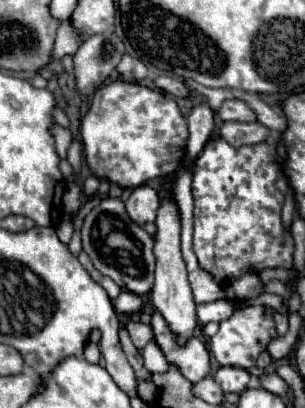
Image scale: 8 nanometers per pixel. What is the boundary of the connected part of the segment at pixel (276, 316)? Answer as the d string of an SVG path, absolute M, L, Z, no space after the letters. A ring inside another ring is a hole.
M266 309L264 311L268 317L272 317L274 319L274 323L276 323L276 331L278 331L278 335L284 335L286 331L288 331L288 317L284 317L284 315L280 315L276 309L272 311L272 309Z

